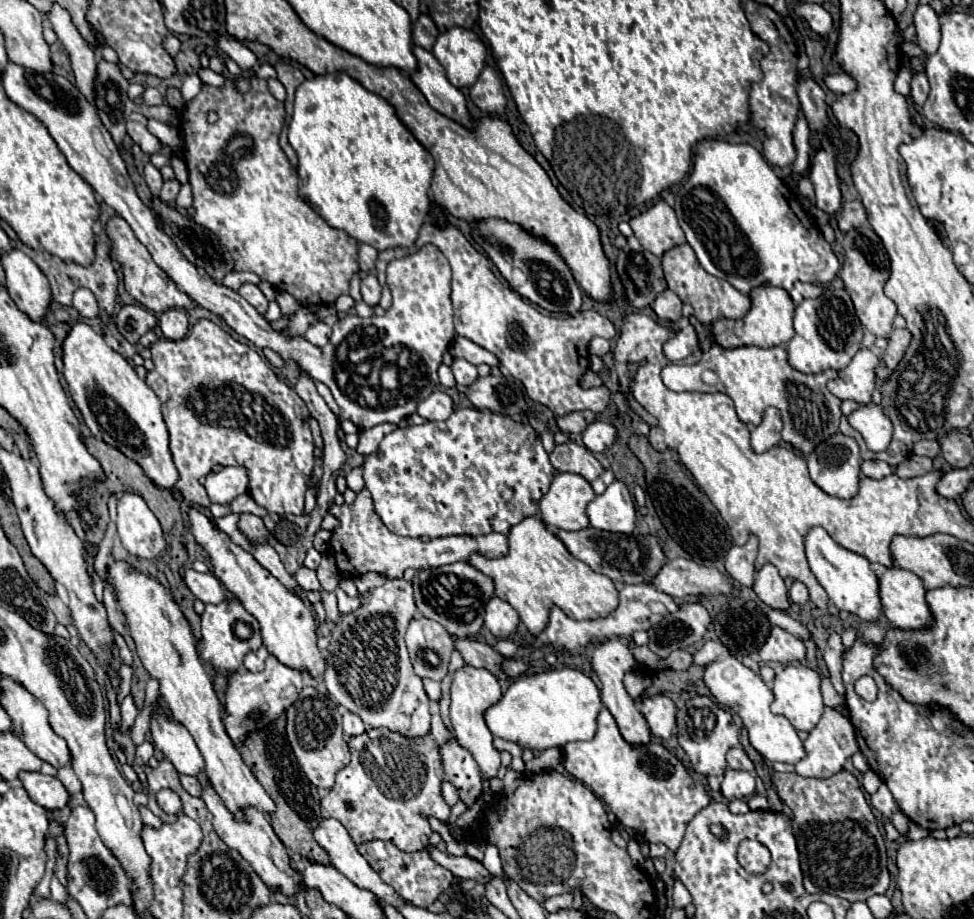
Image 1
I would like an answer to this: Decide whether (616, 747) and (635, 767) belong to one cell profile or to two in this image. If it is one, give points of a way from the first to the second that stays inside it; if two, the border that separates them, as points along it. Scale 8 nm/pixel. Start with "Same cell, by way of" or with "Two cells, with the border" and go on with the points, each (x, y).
Same cell, by way of (615, 765)

